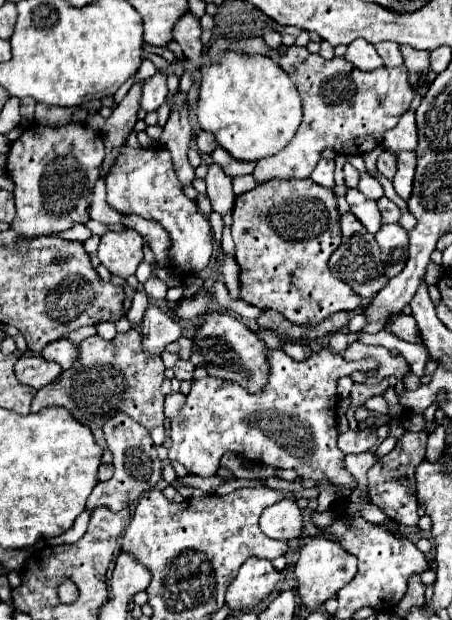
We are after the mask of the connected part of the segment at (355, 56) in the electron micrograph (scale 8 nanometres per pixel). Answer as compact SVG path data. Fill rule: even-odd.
M364 39L352 41L352 43L348 45L348 49L346 49L344 59L350 61L352 65L356 65L356 67L362 69L362 71L372 71L372 69L378 69L378 67L384 65L382 59L380 59L380 55L376 53L374 45L366 43Z

